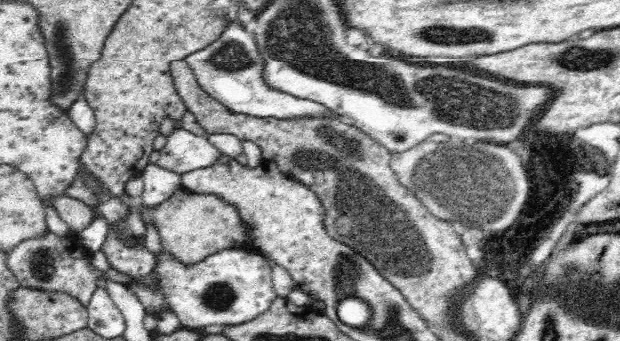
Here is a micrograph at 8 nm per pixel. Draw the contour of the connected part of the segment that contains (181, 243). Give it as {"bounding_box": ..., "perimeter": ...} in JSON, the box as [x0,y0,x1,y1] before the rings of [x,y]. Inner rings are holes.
{"bounding_box":[140,188,254,264],"perimeter":[[[180,188],[176,194],[172,194],[172,198],[162,202],[158,208],[152,210],[140,206],[140,212],[148,226],[154,224],[158,228],[162,248],[184,264],[198,264],[206,256],[222,252],[224,248],[244,248],[254,252],[246,226],[240,220],[236,208],[232,208],[232,204],[226,204],[218,196],[194,194],[186,188]]]}

